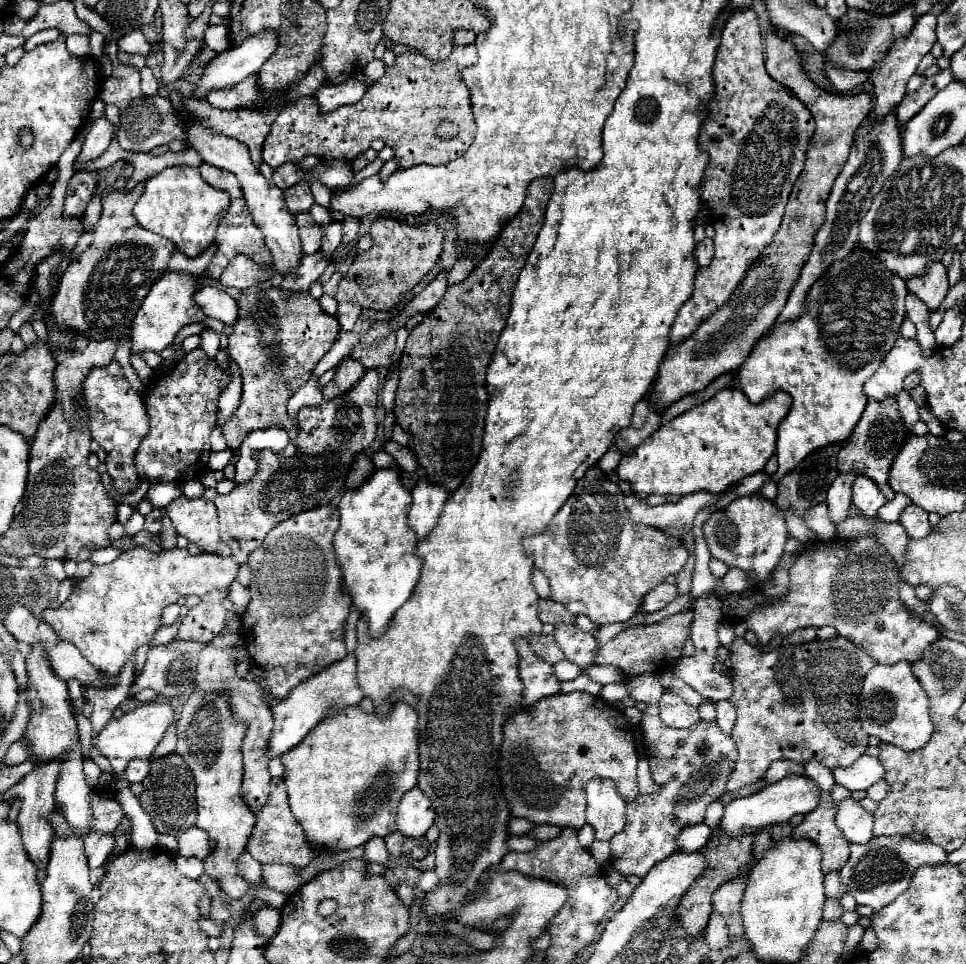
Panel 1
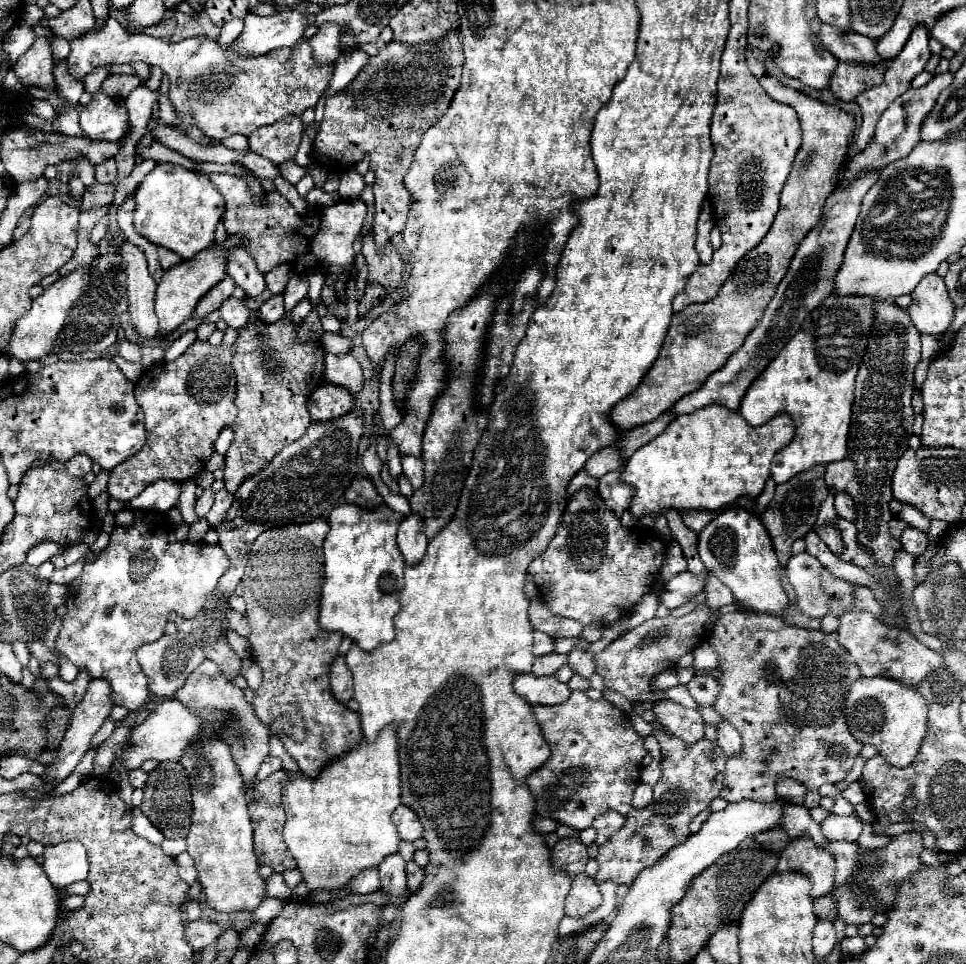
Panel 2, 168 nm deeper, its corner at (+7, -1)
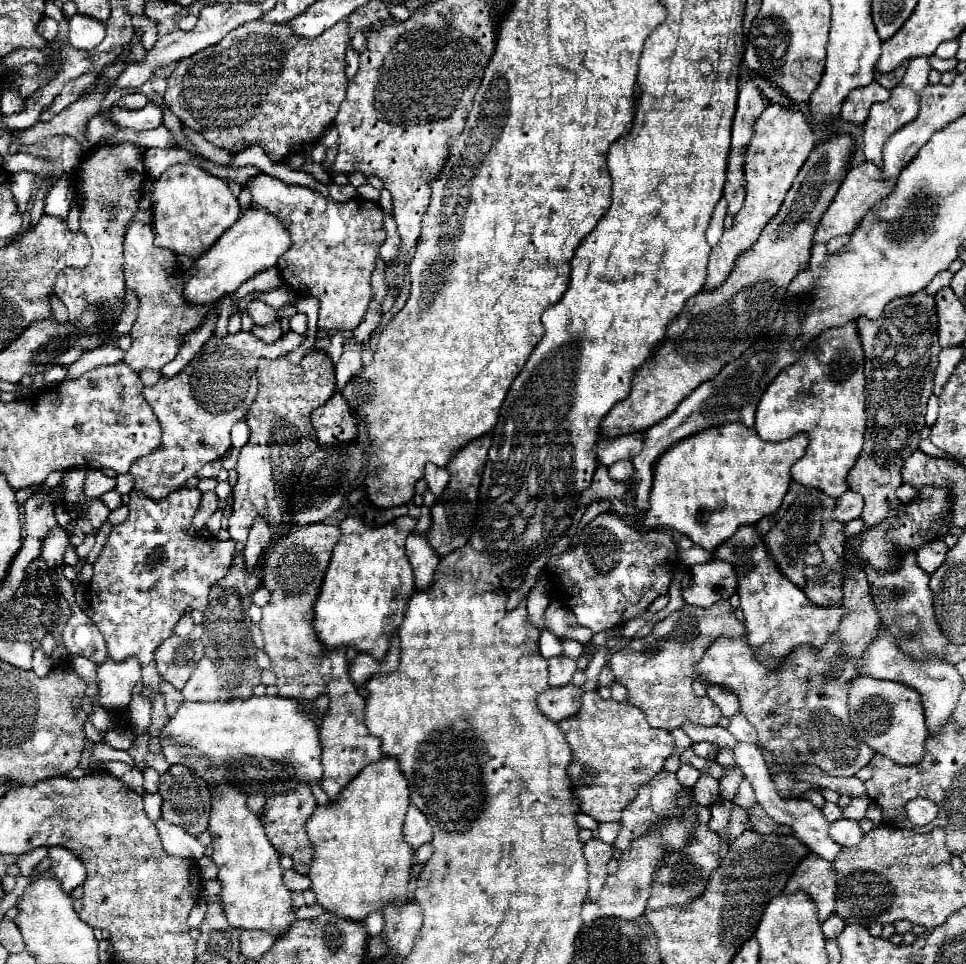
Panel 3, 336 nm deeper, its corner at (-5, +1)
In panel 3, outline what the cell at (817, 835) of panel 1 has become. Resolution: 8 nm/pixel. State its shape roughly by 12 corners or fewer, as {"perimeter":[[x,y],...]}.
{"perimeter":[[810,853],[784,893],[804,891],[824,921],[834,913],[832,863]]}

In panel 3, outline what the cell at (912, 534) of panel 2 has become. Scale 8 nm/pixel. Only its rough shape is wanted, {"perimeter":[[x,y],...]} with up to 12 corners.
{"perimeter":[[942,539],[918,549],[918,565],[934,573],[946,559],[948,547]]}

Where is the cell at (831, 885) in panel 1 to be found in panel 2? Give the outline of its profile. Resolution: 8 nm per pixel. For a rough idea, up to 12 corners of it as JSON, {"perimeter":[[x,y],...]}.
{"perimeter":[[832,893],[814,901],[818,919],[836,917],[836,901]]}

